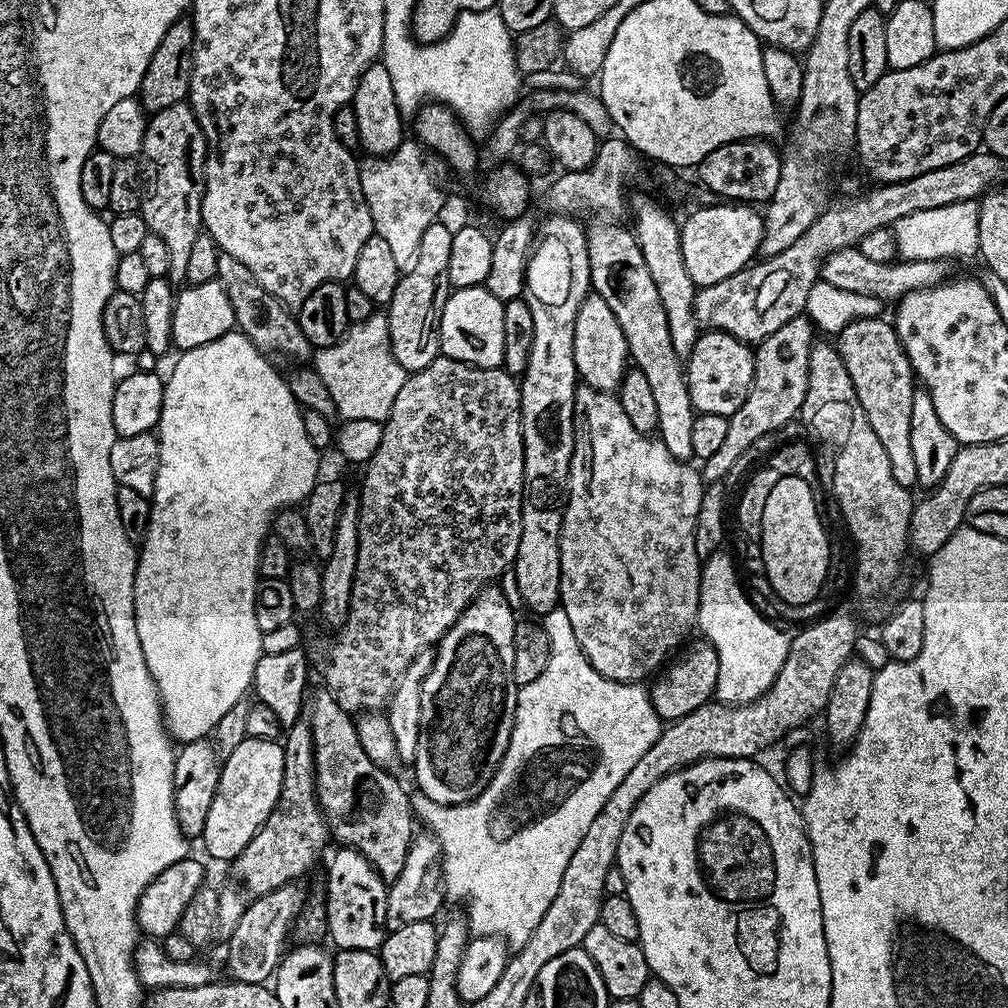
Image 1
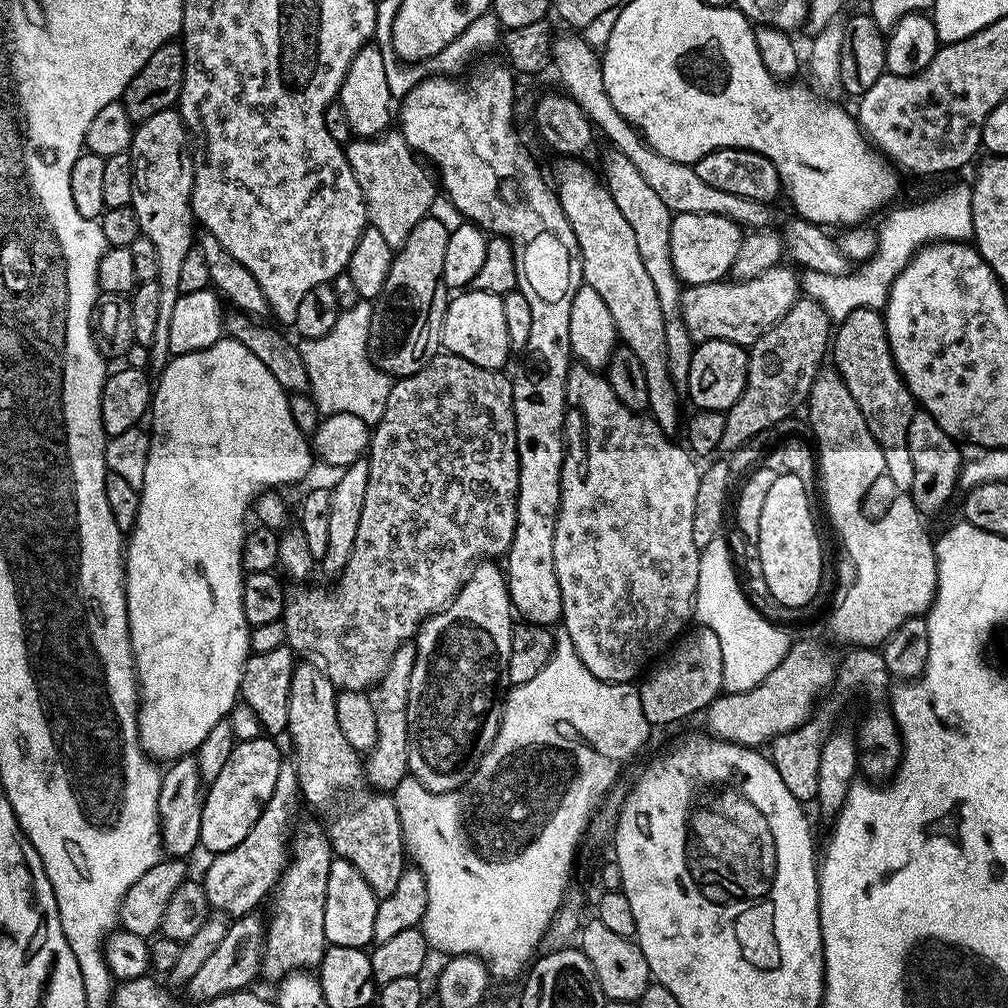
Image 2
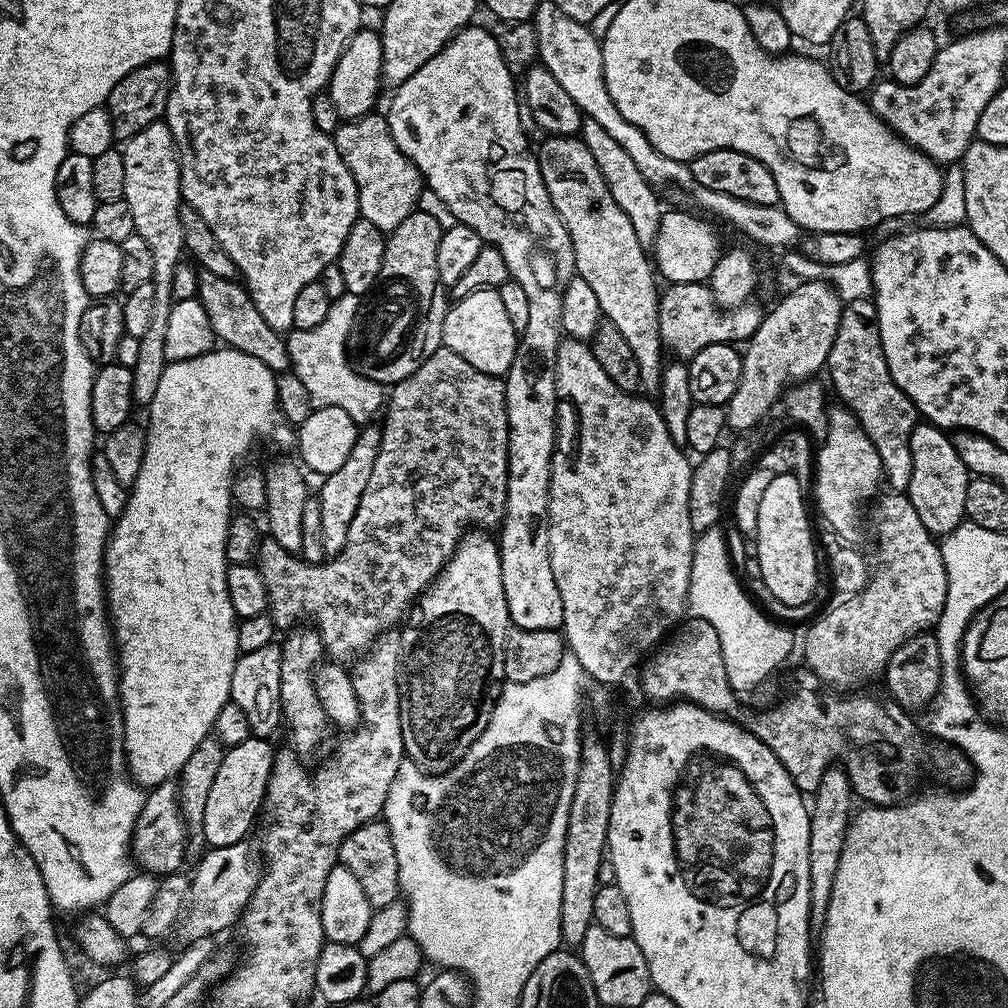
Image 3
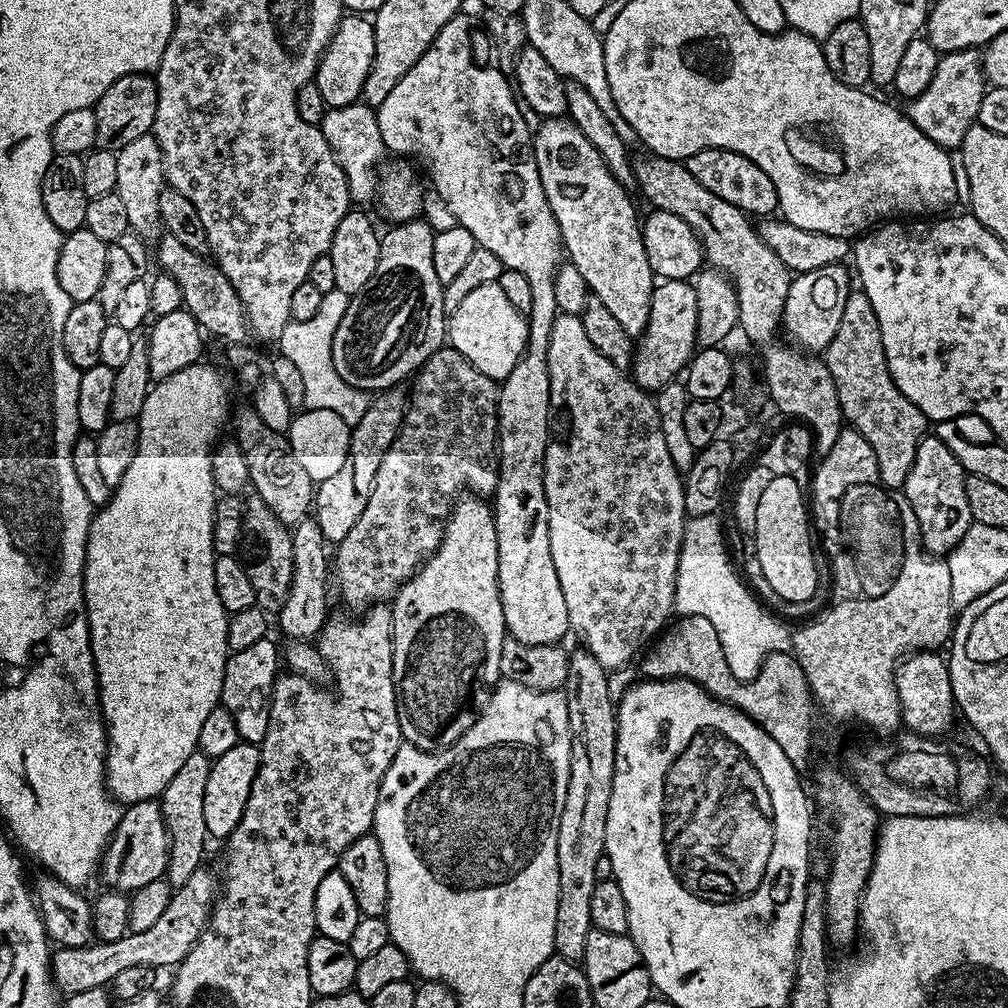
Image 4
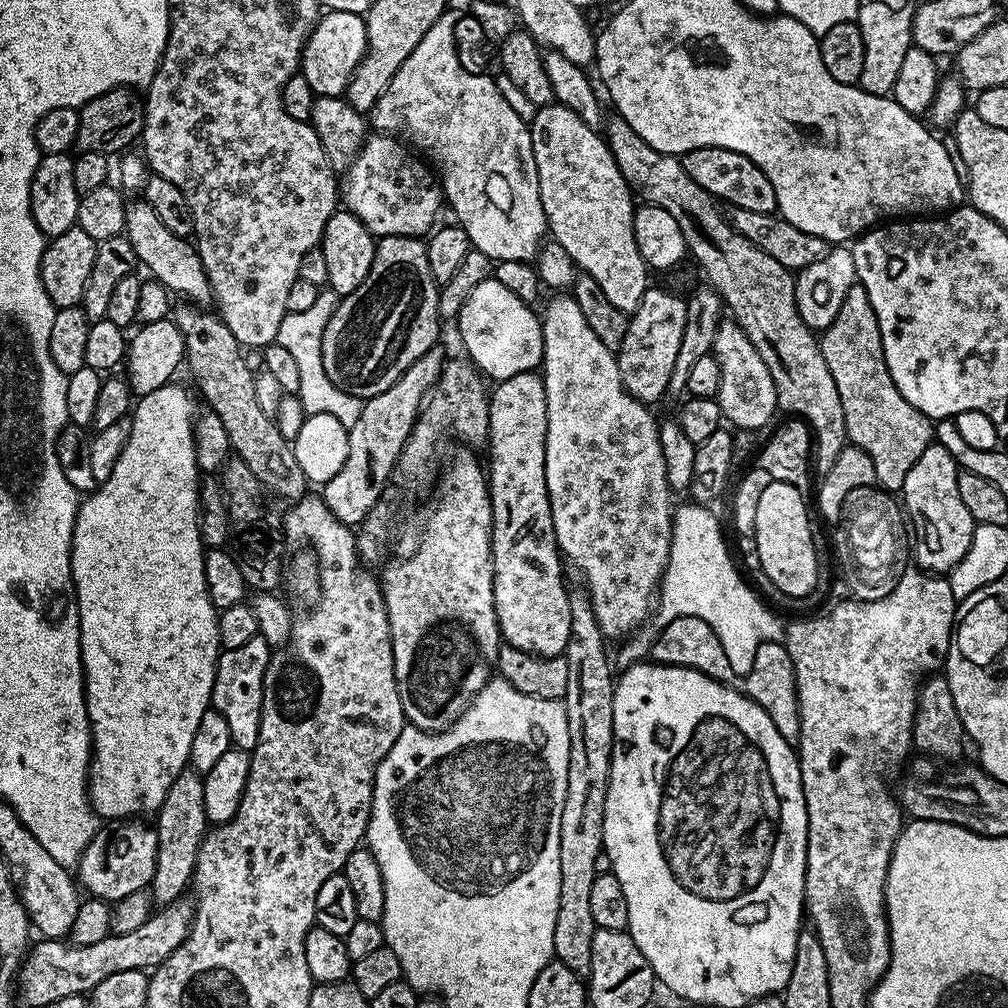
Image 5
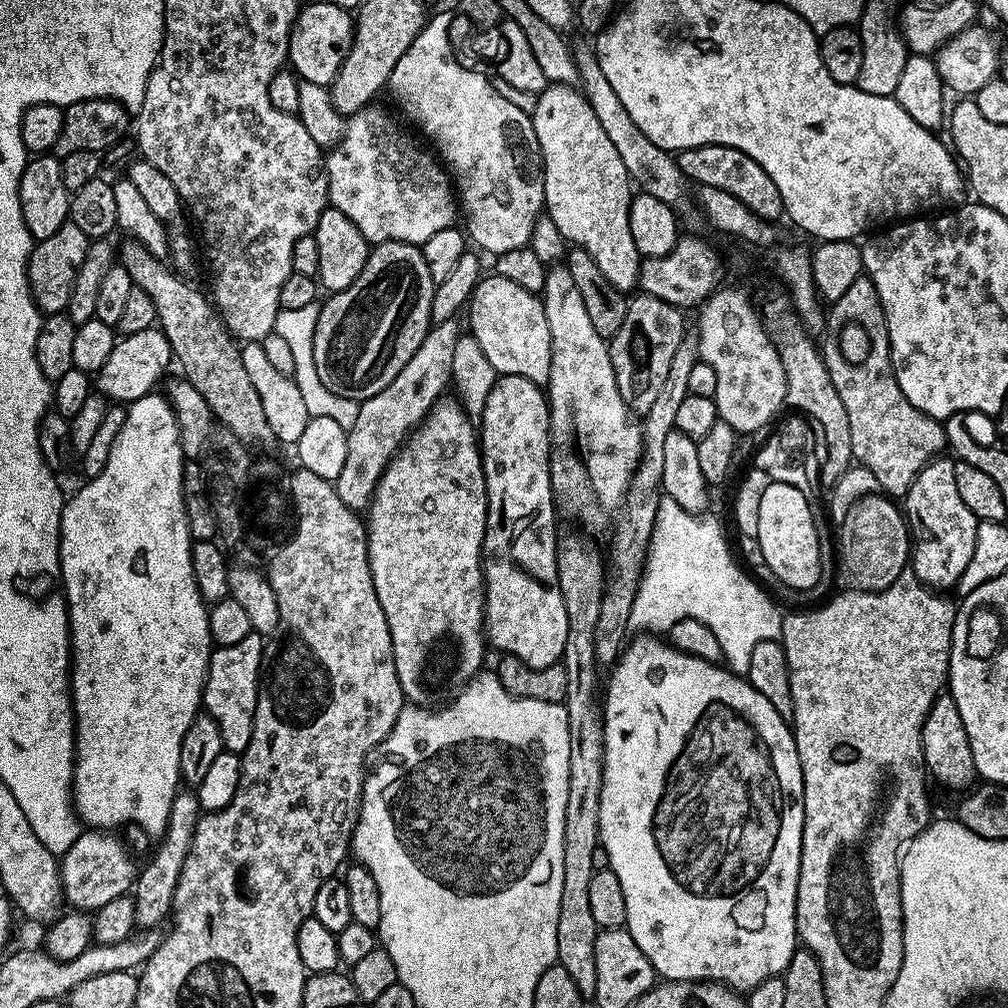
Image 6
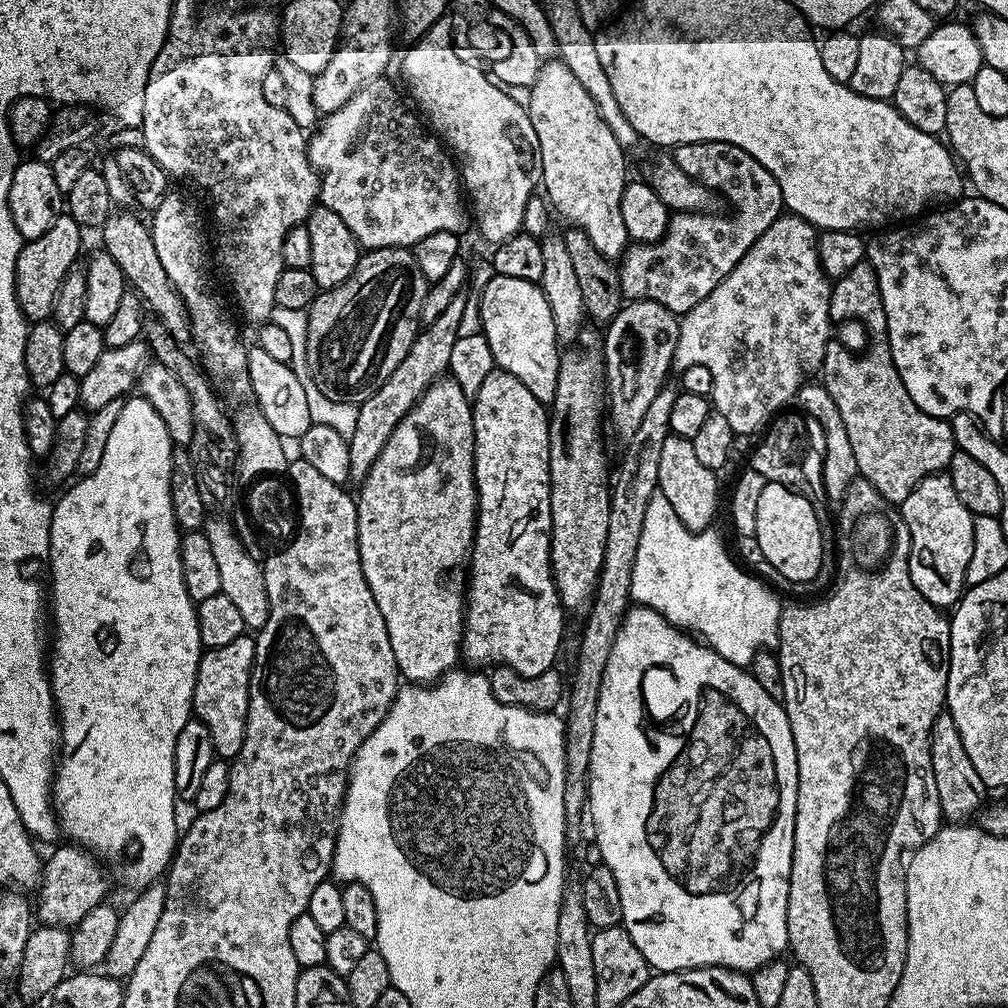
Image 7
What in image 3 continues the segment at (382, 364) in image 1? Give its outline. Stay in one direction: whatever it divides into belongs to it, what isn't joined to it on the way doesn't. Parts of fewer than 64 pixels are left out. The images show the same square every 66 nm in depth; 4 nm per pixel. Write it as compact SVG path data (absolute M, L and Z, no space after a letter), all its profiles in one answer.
M343 295L332 302L328 311L328 323L319 324L310 330L293 329L287 333L285 344L293 373L306 386L313 405L317 408L336 406L353 419L359 426L381 415L386 404L385 385L379 384L371 375L363 376L352 369L348 361L348 335L357 326L356 315L360 312L361 297Z

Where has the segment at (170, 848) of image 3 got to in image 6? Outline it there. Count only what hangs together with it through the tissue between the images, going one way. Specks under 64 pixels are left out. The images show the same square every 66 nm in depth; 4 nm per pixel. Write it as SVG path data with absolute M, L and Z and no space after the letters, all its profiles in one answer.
M84 830L70 846L70 850L59 857L60 886L62 896L73 909L95 913L97 908L114 902L114 898L127 896L133 891L138 875L138 864L132 861L128 848L112 830Z

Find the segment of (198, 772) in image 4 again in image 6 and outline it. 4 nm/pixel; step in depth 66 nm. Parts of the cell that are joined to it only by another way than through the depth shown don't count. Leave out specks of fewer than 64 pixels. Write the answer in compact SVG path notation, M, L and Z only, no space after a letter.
M177 791L174 802L170 806L170 818L163 836L159 837L156 853L148 860L148 865L139 869L134 885L136 901L136 927L140 930L156 930L160 923L167 921L172 915L174 890L178 886L178 874L182 874L182 862L186 862L186 854L190 854L190 842L194 838L194 830L200 821L202 809L195 791Z

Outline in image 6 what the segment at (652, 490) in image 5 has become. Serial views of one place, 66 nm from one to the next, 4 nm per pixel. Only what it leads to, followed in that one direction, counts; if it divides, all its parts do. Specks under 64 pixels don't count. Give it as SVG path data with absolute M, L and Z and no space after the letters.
M552 266L546 271L546 282L542 293L546 322L550 325L550 374L546 385L546 399L550 413L550 435L557 449L572 444L576 452L553 451L552 454L552 495L561 513L573 516L589 533L600 532L613 523L620 510L626 490L632 481L634 470L644 449L644 433L641 425L628 411L622 394L618 394L618 382L614 378L614 366L610 362L608 340L594 330L594 325L582 303L582 293L574 283L574 277L567 266Z

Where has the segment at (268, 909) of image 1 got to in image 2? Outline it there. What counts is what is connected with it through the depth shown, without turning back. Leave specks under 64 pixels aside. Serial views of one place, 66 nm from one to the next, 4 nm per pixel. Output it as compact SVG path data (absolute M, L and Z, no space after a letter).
M256 914L238 916L228 924L218 950L214 950L214 954L210 954L210 958L206 958L204 965L198 969L198 974L194 974L194 978L188 980L186 991L193 996L193 1001L213 1000L225 996L228 992L247 989L255 982L256 975L258 977L261 975L266 924L258 917L259 915Z

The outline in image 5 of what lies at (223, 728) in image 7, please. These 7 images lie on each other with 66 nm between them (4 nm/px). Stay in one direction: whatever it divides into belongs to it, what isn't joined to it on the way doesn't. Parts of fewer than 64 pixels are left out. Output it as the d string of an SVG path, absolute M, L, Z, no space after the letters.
M259 634L250 638L243 646L235 650L221 651L216 663L216 677L212 691L211 707L226 718L230 728L232 747L251 753L252 747L258 742L258 726L262 718L262 694L264 693L264 675L268 665L270 649L266 639Z

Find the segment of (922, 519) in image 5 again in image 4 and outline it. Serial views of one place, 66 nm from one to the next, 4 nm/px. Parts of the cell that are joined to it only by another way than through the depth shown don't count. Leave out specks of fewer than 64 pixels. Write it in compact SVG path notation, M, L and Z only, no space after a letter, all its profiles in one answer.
M935 434L925 435L914 454L914 466L906 478L902 495L912 507L915 527L920 528L920 540L924 551L931 556L947 557L958 541L964 537L966 530L974 523L970 514L970 505L966 502L964 489L964 467L954 458L950 446L942 442Z

